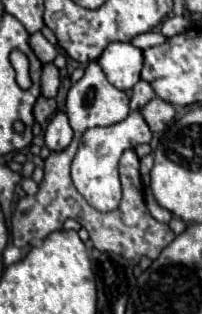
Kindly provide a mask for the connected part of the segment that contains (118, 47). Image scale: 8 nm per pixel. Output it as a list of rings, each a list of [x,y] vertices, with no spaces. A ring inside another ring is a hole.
[[[112,43],[98,59],[108,81],[120,91],[130,91],[138,83],[142,61],[142,51],[132,43]]]

